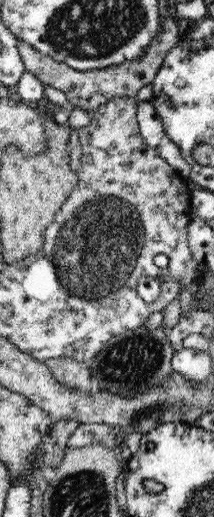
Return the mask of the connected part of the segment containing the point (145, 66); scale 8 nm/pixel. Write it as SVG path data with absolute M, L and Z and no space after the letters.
M168 19L165 22L165 29L162 28L157 32L149 47L139 57L124 61L119 65L87 72L70 68L66 63L58 62L49 55L35 50L33 46L23 42L23 40L18 40L17 47L26 71L36 75L44 86L50 85L50 87L54 87L65 94L73 107L95 112L101 105L105 105L109 99L135 97L141 87L151 84L154 75L157 75L158 69L164 62L166 53L179 43L181 31L179 23Z

